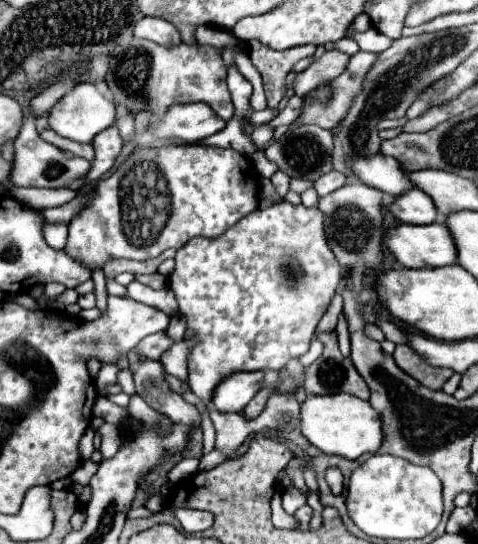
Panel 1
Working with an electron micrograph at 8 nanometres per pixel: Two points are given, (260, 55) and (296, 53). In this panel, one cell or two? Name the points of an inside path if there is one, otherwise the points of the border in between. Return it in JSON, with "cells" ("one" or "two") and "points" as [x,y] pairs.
{"cells":"one","points":[[278,58]]}

